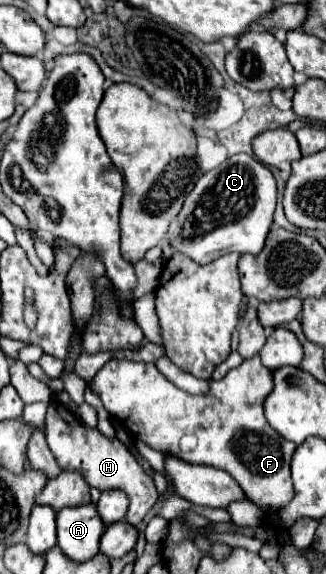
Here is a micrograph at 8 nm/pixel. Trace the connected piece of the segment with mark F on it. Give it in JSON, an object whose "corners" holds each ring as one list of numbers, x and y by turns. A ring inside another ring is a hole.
{"corners":[[258,355,244,359,220,381,210,379,210,395,190,395,170,383,154,363,142,361,108,361,90,381,90,389,134,439,186,463,212,465,230,473,246,497,262,511,280,511,292,501,290,459,296,445,282,439,266,423,262,403,272,391,272,371,262,367],[186,433,196,437,196,445,190,451,180,447]]}

